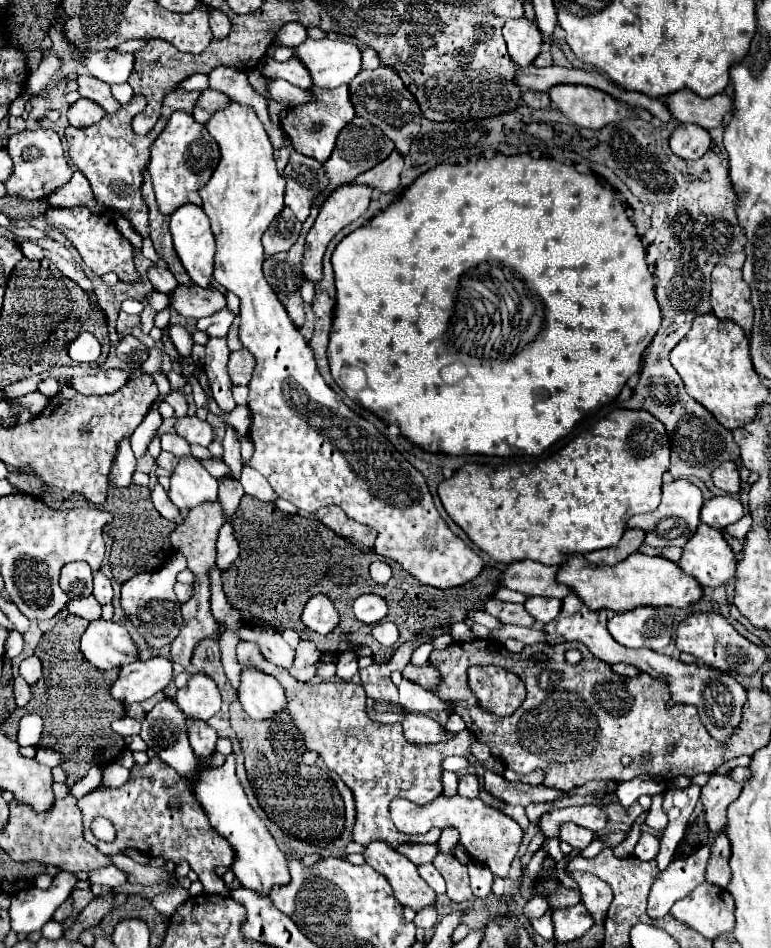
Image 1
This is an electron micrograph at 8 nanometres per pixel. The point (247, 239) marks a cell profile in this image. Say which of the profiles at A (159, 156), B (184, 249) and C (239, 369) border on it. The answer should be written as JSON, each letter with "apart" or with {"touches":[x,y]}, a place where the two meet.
{"A":{"touches":[216,165]},"B":{"touches":[214,238]},"C":{"touches":[254,363]}}

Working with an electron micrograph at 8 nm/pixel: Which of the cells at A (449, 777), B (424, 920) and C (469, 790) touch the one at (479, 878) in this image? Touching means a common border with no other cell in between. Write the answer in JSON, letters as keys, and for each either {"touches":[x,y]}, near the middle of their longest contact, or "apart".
{"A":"apart","B":"apart","C":"apart"}

